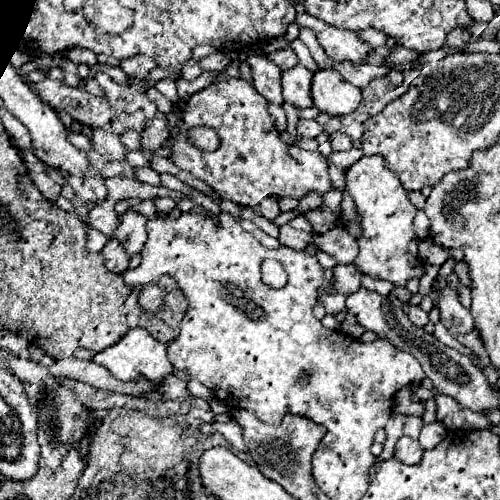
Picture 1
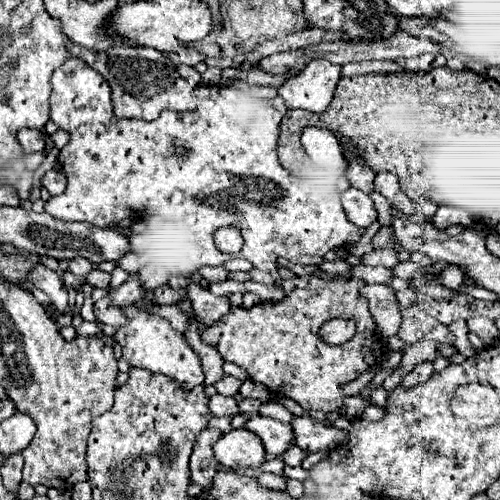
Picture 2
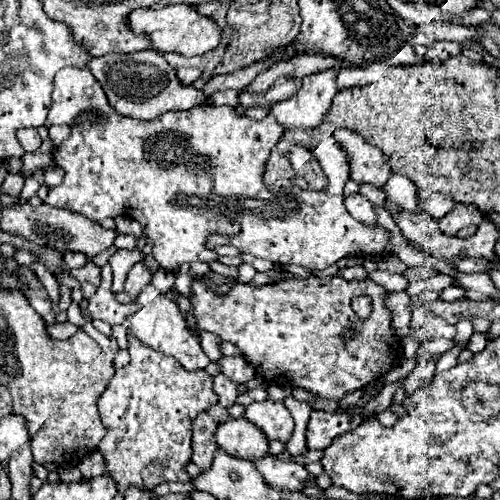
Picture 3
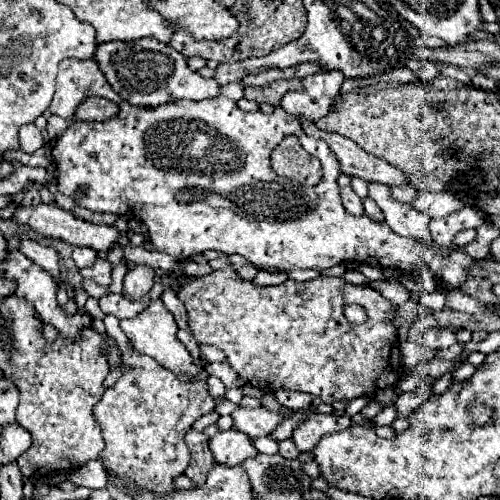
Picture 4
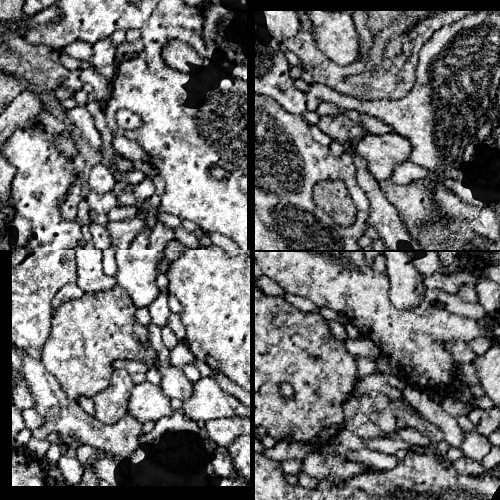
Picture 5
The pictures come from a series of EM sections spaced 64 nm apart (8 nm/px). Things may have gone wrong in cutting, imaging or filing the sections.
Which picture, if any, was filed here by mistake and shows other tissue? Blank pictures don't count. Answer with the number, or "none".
none

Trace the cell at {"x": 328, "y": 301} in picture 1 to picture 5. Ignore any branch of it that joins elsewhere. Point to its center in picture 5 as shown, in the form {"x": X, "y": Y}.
{"x": 137, "y": 272}

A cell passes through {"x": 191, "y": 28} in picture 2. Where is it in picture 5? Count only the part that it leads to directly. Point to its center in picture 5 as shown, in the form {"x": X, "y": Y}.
{"x": 336, "y": 36}

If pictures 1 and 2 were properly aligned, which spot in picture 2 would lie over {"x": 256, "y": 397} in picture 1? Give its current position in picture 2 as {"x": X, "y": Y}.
{"x": 187, "y": 119}

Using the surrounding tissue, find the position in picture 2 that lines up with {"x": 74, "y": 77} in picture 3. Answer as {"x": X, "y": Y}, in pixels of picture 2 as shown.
{"x": 78, "y": 73}

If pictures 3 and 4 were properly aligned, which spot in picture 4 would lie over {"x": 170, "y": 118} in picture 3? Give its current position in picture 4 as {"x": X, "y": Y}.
{"x": 177, "y": 109}

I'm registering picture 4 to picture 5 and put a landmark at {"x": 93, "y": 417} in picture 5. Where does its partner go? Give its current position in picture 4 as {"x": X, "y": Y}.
{"x": 187, "y": 490}

